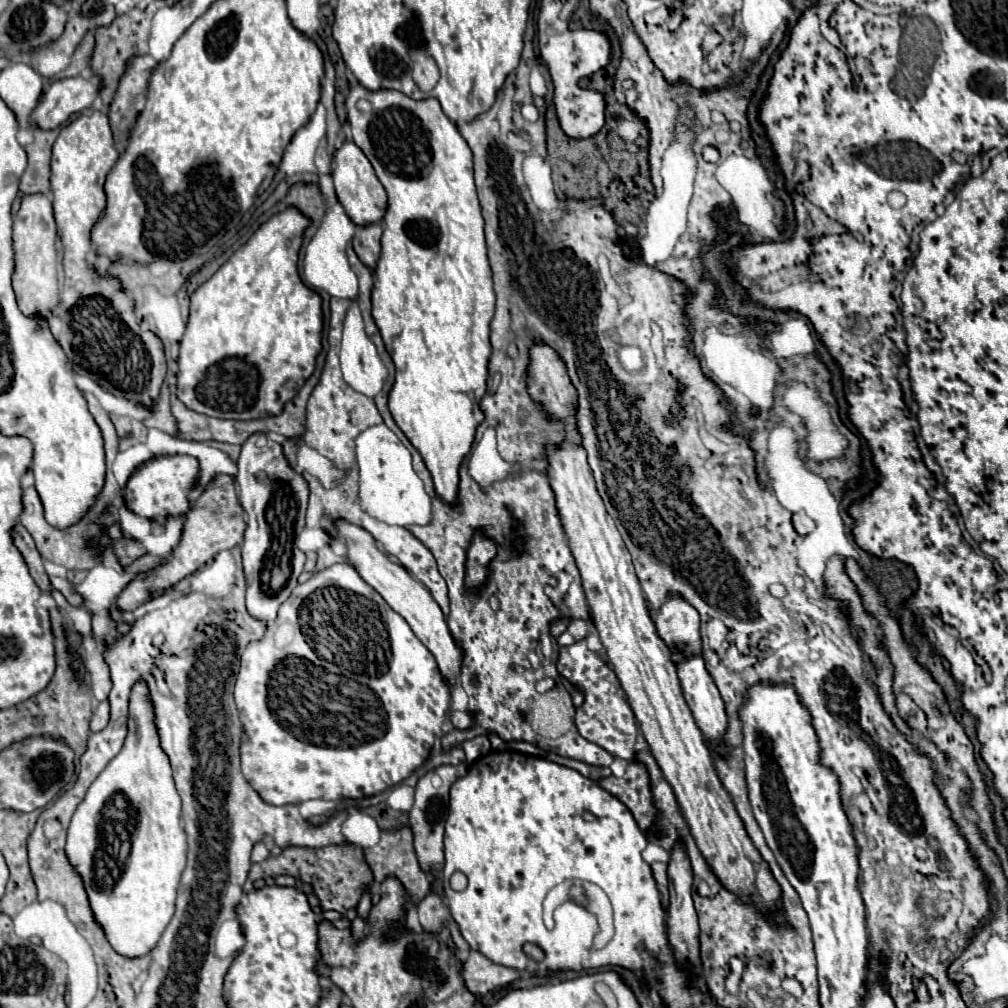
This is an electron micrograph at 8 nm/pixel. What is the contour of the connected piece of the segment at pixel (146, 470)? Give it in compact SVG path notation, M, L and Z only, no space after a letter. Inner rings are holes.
M174 454L174 456L160 456L152 458L150 462L142 464L132 478L126 484L126 506L144 516L144 518L170 518L170 516L182 516L190 510L190 492L198 484L198 472L200 464L196 458L186 454Z

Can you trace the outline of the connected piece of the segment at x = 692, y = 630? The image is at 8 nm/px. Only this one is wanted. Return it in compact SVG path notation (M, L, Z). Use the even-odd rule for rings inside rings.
M668 594L654 624L664 642L680 642L684 638L684 642L692 642L700 650L700 614L680 594Z

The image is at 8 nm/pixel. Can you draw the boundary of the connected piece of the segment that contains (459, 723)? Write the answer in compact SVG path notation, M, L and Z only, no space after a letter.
M454 712L452 714L452 724L454 724L454 728L458 728L458 730L466 730L466 728L472 728L472 724L474 724L474 712Z

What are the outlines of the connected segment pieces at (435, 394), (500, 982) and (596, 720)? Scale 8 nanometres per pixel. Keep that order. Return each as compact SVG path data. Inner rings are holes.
M354 84L350 88L350 94L346 98L346 108L348 108L348 122L352 126L352 136L356 146L366 154L366 158L370 160L370 164L376 170L376 176L380 178L380 182L384 184L386 192L388 192L388 210L384 216L384 234L382 234L382 256L380 262L374 270L374 290L372 290L372 316L374 322L382 334L384 346L394 362L396 368L396 376L394 376L394 384L392 390L388 394L388 406L392 412L394 422L398 424L398 428L406 434L406 438L412 442L412 446L422 454L422 460L428 468L428 472L432 474L434 480L434 490L440 496L442 502L456 506L458 504L458 468L464 460L464 456L470 452L474 436L476 436L476 428L480 426L480 422L484 420L484 412L480 410L480 400L486 394L486 380L488 380L488 360L492 354L492 346L490 346L490 320L494 316L494 290L492 290L492 272L490 272L490 264L488 264L488 256L486 256L486 242L484 242L484 218L480 212L480 202L476 196L476 184L474 184L474 164L472 164L472 150L468 148L466 140L460 136L458 128L454 122L450 122L446 118L446 114L442 112L442 106L436 98L424 98L424 100L412 100L410 96L398 92L398 90L378 90L378 92L370 92L364 90L360 84ZM358 100L368 100L370 102L370 110L368 112L360 112L356 108Z
M470 950L470 956L462 968L462 976L464 976L466 986L474 994L488 994L494 988L502 988L502 986L508 986L510 982L518 980L522 976L522 972L516 968L496 964L496 962L488 960L486 956L482 956L480 952Z
M586 638L578 640L572 646L564 646L558 652L556 660L558 672L576 688L584 692L584 704L576 710L576 728L578 732L608 750L614 758L622 760L634 760L636 758L636 738L638 738L638 722L630 708L628 698L624 696L624 690L614 674L614 670L608 666L606 660L602 660L596 652L588 650Z

